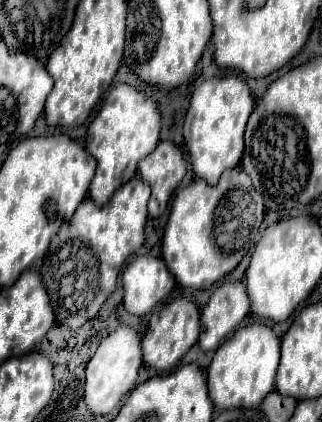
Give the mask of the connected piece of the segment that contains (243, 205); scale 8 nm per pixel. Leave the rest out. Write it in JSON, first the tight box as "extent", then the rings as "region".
{"extent":[161,166,265,290],"region":[[[235,166],[227,170],[217,186],[209,186],[205,180],[195,178],[171,204],[161,256],[183,288],[207,290],[241,262],[249,250],[251,232],[259,228],[263,214],[265,206],[261,192],[253,188],[243,168]]]}

